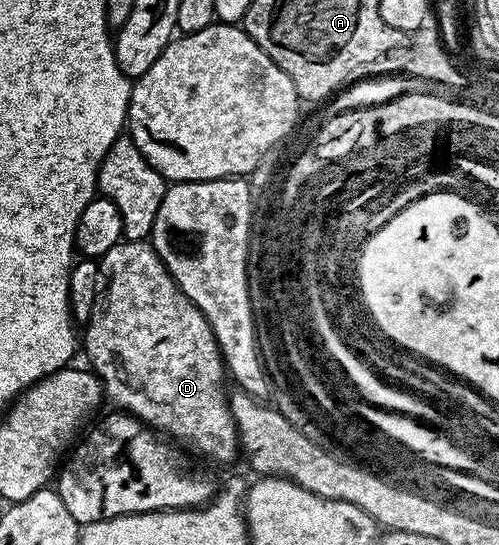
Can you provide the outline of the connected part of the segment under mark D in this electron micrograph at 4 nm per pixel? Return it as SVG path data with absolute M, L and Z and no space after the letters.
M121 241L115 243L105 255L99 256L99 275L97 277L98 290L96 300L92 306L92 316L88 319L86 330L82 335L82 351L88 354L87 366L96 372L100 384L104 386L107 402L123 409L129 415L144 422L144 426L175 441L181 448L189 452L197 451L204 459L212 463L228 463L240 451L240 435L236 431L236 422L232 416L229 392L224 392L224 379L226 381L226 368L224 358L220 353L219 343L211 329L206 317L190 301L190 297L179 288L171 277L171 273L164 267L163 261L156 255L155 249L144 241Z

